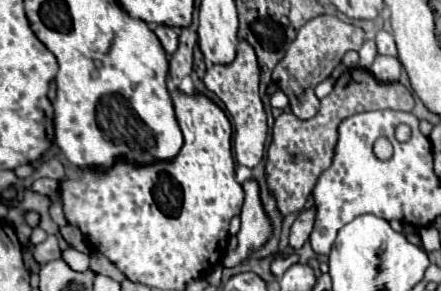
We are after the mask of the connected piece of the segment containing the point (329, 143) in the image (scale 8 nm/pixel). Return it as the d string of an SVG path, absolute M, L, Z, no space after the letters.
M350 68L336 80L332 92L320 100L320 110L314 118L300 120L292 112L282 112L274 120L272 142L266 154L266 184L270 194L276 198L278 210L282 214L290 214L304 208L318 176L332 164L338 126L344 118L358 112L384 108L410 112L414 108L414 96L400 82L380 82L364 68Z

